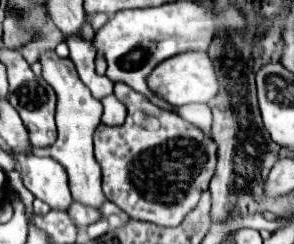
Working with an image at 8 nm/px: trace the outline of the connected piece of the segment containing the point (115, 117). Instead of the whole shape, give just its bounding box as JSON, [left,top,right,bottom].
[100,94,126,126]

